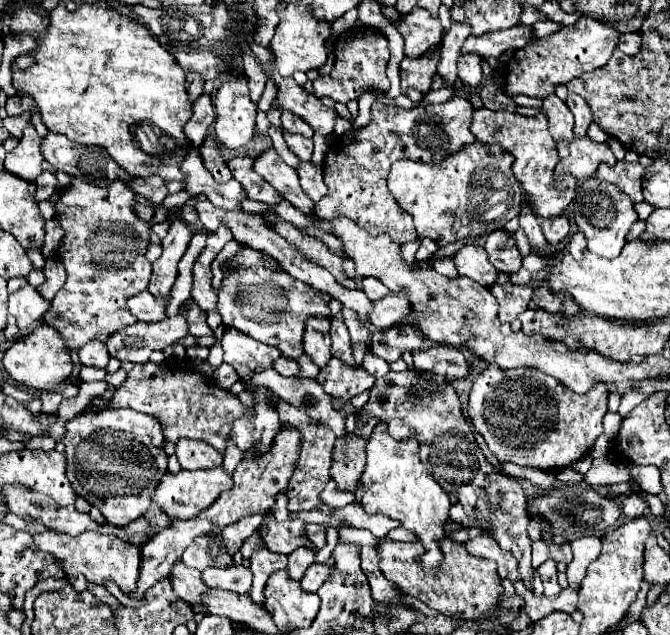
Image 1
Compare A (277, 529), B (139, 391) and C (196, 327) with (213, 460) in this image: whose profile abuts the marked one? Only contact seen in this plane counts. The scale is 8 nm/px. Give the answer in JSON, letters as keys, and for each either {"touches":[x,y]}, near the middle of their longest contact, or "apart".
{"A":"apart","B":{"touches":[201,440]},"C":"apart"}

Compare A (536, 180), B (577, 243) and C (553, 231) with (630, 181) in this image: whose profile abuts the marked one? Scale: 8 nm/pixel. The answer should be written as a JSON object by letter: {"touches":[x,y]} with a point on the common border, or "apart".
{"A":"apart","B":"apart","C":"apart"}

